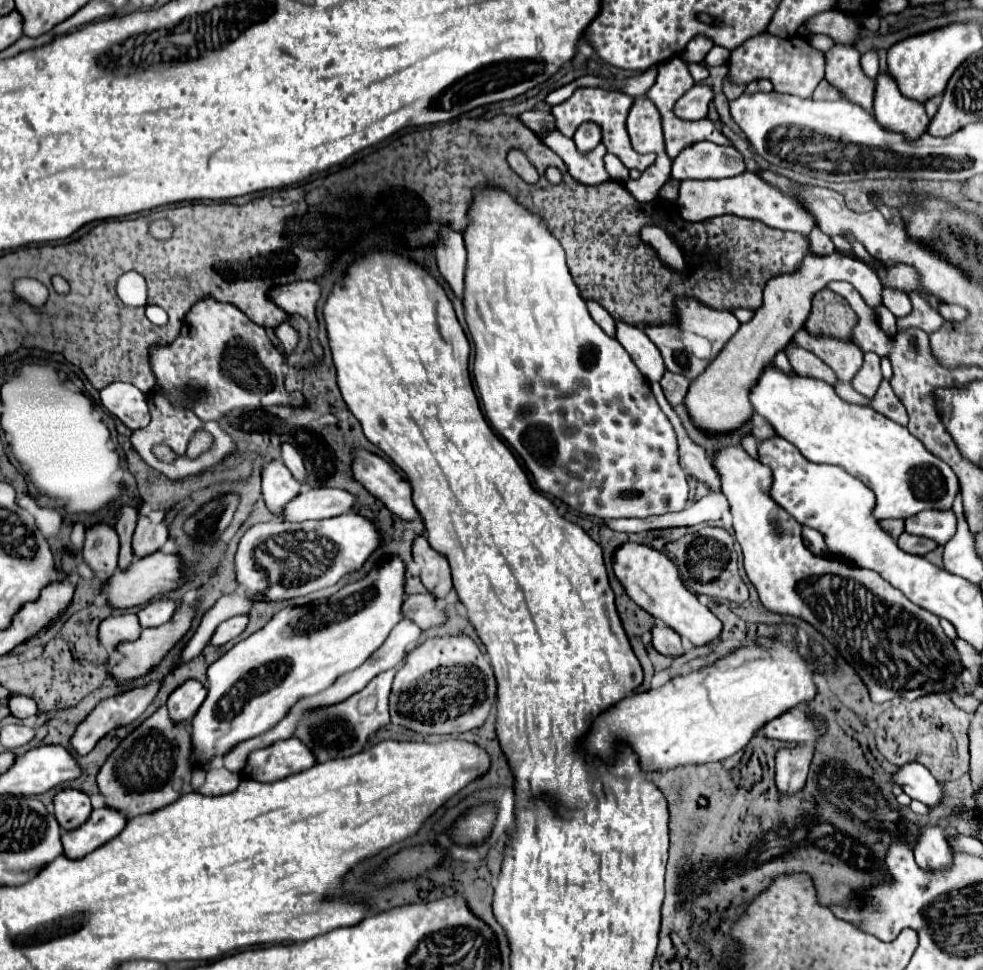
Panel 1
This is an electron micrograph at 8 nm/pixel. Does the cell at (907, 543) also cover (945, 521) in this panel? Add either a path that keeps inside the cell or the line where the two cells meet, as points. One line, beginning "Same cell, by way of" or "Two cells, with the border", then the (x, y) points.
Two cells, with the border (904, 531), (909, 534), (914, 534), (915, 536), (924, 536), (930, 538), (931, 540), (934, 540), (938, 545)

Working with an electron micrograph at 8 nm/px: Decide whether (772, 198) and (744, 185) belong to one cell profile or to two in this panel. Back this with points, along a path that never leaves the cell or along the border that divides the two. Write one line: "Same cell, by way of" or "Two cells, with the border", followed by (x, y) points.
Same cell, by way of (760, 187)

